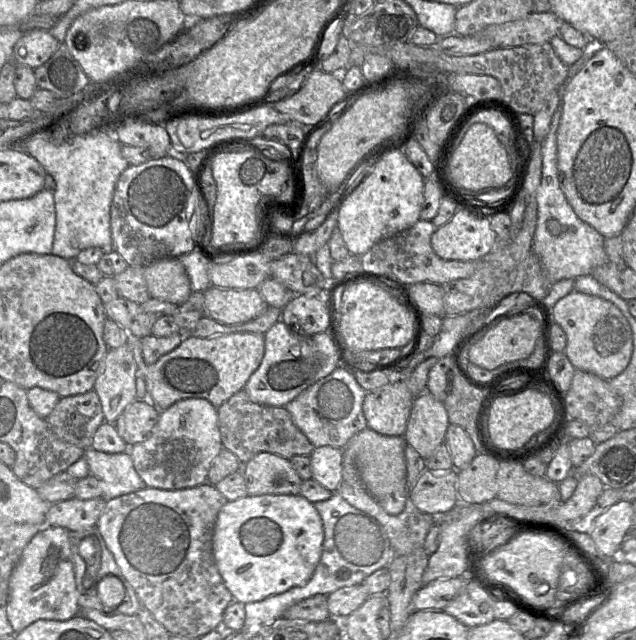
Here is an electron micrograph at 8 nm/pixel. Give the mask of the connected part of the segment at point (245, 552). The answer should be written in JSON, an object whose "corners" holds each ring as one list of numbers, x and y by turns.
{"corners":[[300,494,248,495,228,501,219,511,213,555,233,601,246,604,304,586,320,561,323,541,322,519,314,504,305,497]]}

